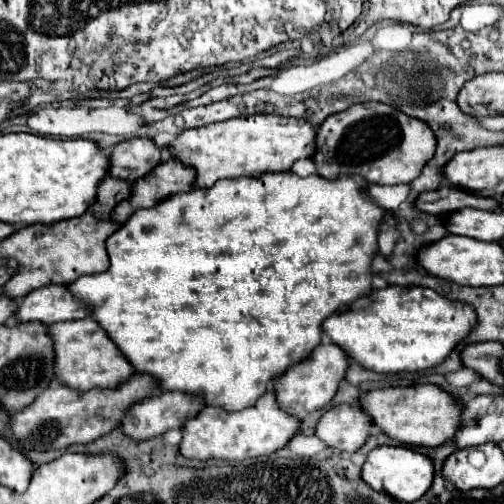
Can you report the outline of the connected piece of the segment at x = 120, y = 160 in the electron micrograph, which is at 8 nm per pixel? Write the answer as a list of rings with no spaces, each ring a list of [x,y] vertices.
[[[128,139],[118,143],[110,153],[108,175],[134,183],[160,163],[160,147],[150,139]]]

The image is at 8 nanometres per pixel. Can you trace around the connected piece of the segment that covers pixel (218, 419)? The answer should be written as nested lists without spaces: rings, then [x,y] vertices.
[[[264,393],[256,405],[246,407],[238,413],[222,413],[222,409],[202,409],[194,419],[188,419],[182,427],[182,441],[180,453],[186,459],[210,461],[210,459],[224,459],[224,461],[244,461],[254,457],[272,455],[274,451],[282,449],[290,437],[298,431],[298,421],[288,413],[280,411],[276,405],[274,393]]]

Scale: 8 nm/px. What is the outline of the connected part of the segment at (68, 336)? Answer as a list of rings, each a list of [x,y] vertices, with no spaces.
[[[90,317],[54,323],[48,327],[48,335],[54,341],[54,379],[62,385],[84,393],[90,389],[116,389],[132,377],[130,363]]]

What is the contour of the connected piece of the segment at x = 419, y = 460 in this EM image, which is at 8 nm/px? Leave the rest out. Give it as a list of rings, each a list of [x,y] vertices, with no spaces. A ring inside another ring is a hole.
[[[388,445],[376,447],[374,451],[368,453],[368,459],[362,467],[364,483],[368,483],[374,491],[382,491],[382,493],[390,495],[392,499],[406,501],[406,503],[418,501],[430,487],[432,477],[434,477],[432,461],[426,455],[412,451],[408,447],[388,447]]]

